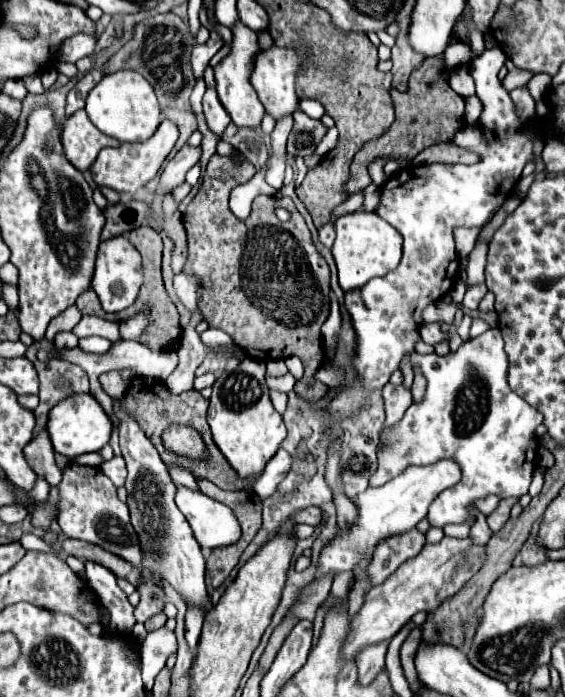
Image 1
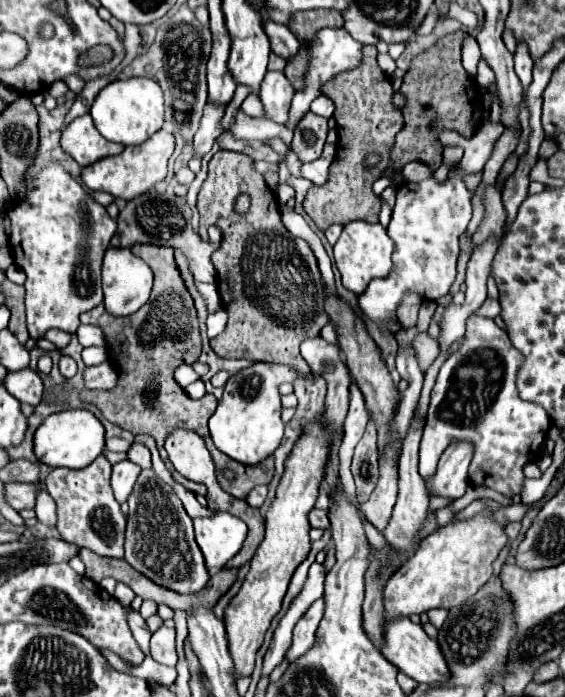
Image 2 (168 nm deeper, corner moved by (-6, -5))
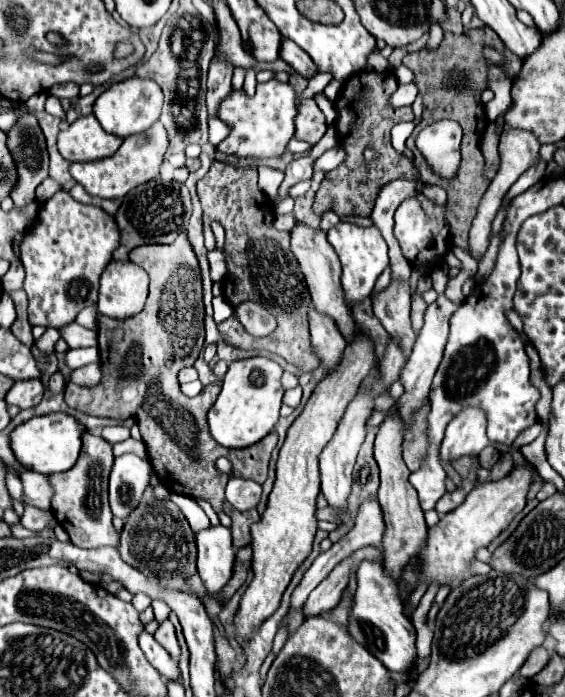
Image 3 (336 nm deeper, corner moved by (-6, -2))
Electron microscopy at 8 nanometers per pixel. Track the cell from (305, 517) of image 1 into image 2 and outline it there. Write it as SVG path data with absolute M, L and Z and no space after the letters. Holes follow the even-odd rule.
M314 508L310 512L310 524L312 524L312 528L322 528L322 530L328 528L328 512Z

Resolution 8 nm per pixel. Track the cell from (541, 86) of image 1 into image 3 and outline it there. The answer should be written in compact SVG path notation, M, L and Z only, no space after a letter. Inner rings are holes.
M422 195L406 199L394 213L394 237L402 247L402 255L414 265L434 265L450 249L450 227L444 219L444 207L434 205Z

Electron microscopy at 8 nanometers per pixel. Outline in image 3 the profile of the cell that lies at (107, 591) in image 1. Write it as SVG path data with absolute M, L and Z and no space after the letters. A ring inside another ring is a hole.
M146 631L140 633L140 649L144 651L148 663L150 663L164 679L176 681L176 679L180 677L178 665L176 665L176 663L172 661L172 657L164 651L164 647L158 645L158 641L156 641L150 633L146 633Z

